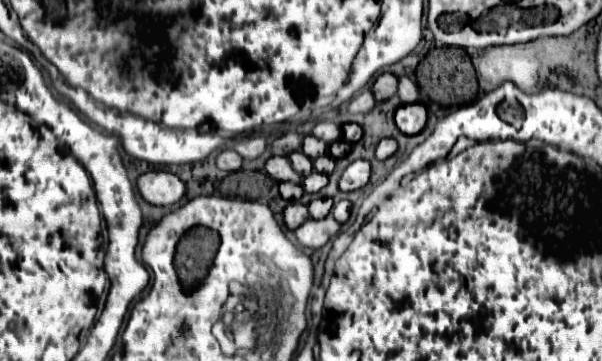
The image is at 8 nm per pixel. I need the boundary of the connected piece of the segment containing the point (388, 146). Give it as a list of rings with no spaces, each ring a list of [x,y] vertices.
[[[382,139],[382,141],[378,143],[378,147],[376,147],[376,157],[378,157],[378,159],[388,159],[390,155],[396,153],[396,149],[398,149],[396,139]]]

